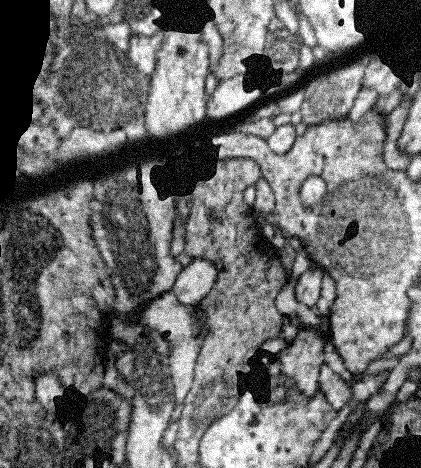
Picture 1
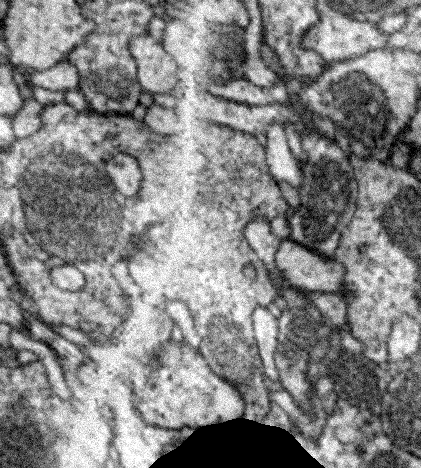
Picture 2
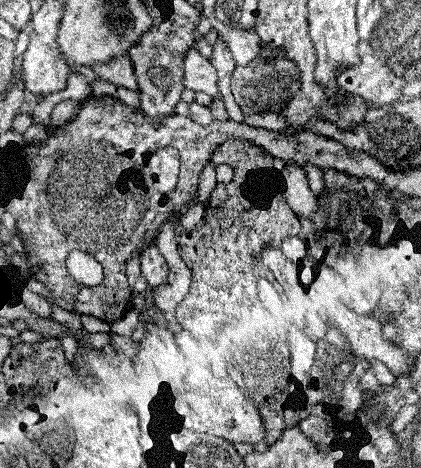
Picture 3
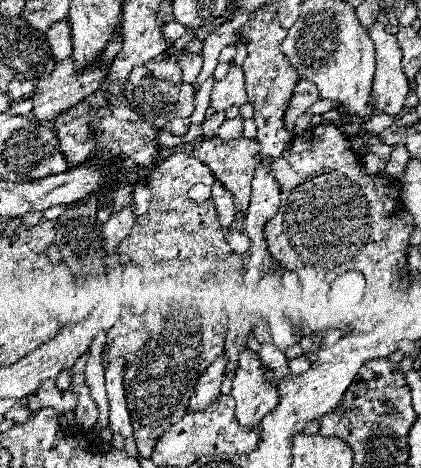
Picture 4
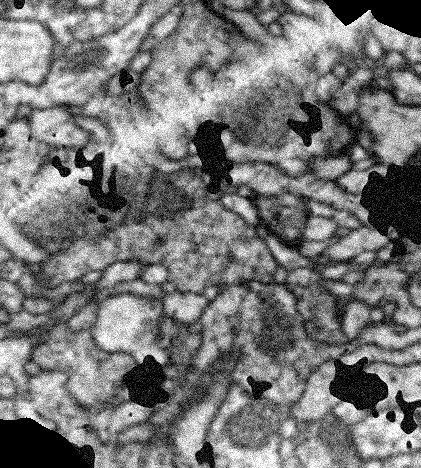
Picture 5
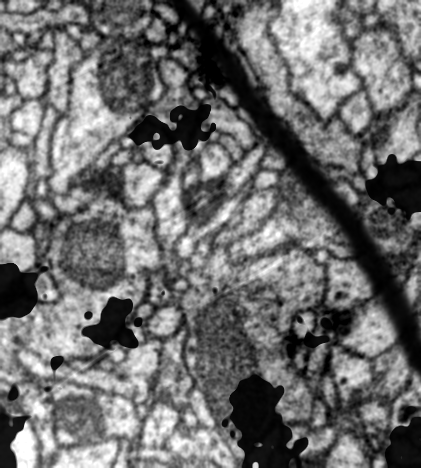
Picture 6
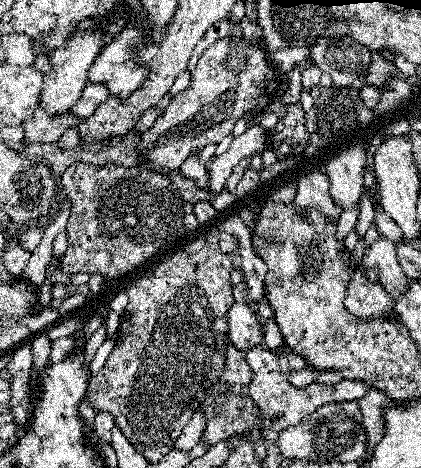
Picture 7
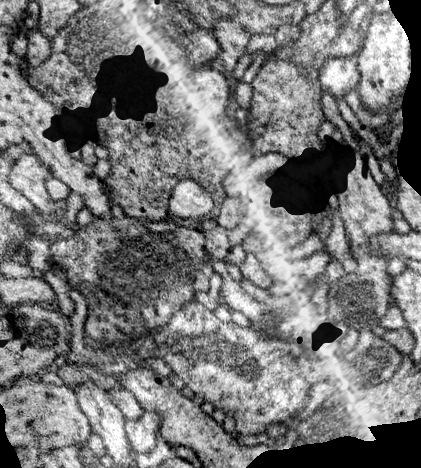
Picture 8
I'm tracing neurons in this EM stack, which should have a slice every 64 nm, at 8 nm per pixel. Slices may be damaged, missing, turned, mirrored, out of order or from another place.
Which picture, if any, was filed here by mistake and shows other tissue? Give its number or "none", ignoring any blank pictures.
none

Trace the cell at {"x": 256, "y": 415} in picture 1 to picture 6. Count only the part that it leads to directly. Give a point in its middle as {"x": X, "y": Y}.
{"x": 204, "y": 443}

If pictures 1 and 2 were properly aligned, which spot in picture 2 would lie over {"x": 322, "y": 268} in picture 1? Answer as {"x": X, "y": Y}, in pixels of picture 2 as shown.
{"x": 127, "y": 252}

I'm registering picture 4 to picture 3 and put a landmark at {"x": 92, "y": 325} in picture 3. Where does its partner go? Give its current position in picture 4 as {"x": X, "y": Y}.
{"x": 323, "y": 342}

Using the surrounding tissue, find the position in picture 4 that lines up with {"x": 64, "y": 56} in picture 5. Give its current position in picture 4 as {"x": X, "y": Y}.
{"x": 326, "y": 417}

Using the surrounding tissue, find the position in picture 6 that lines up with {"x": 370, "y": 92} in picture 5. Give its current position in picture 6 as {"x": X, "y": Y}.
{"x": 56, "y": 148}

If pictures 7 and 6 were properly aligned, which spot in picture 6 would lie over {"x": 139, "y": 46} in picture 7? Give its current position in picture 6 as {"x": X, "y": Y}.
{"x": 314, "y": 58}

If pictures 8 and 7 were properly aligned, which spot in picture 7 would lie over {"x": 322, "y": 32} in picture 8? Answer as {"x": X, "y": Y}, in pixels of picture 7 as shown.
{"x": 367, "y": 359}

